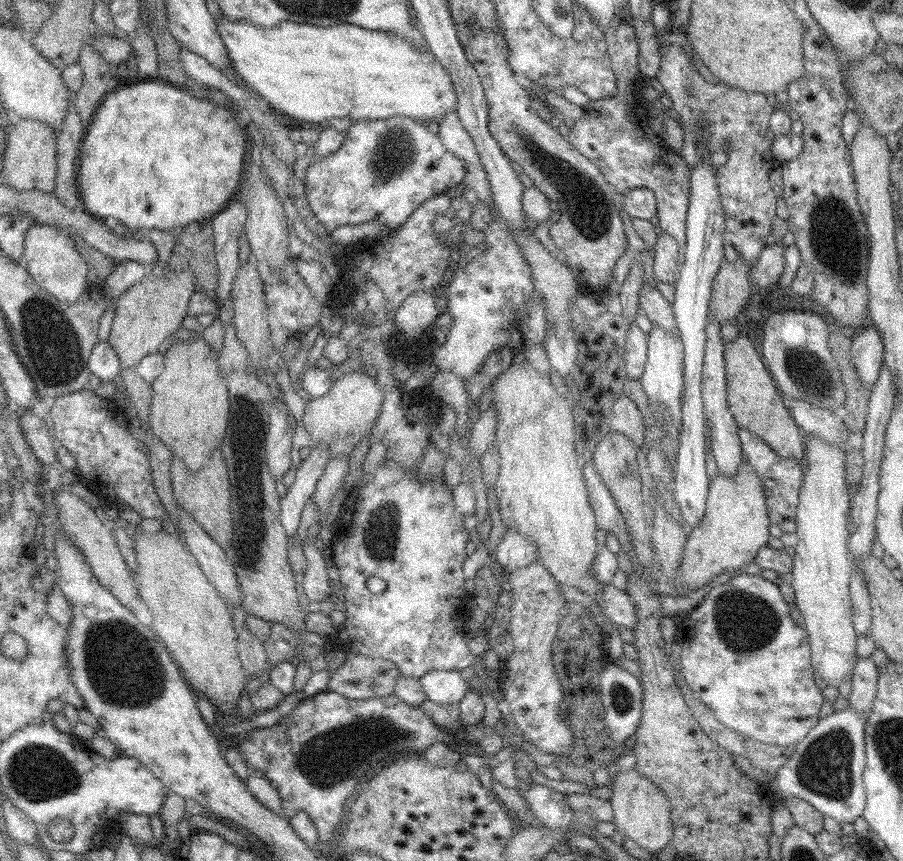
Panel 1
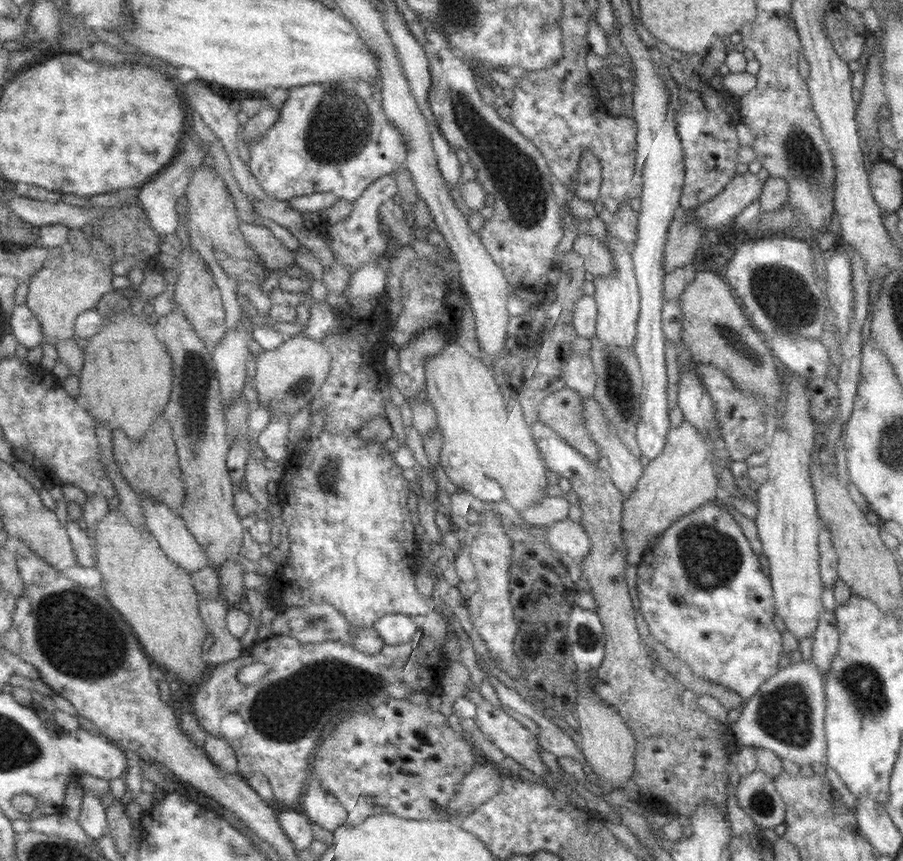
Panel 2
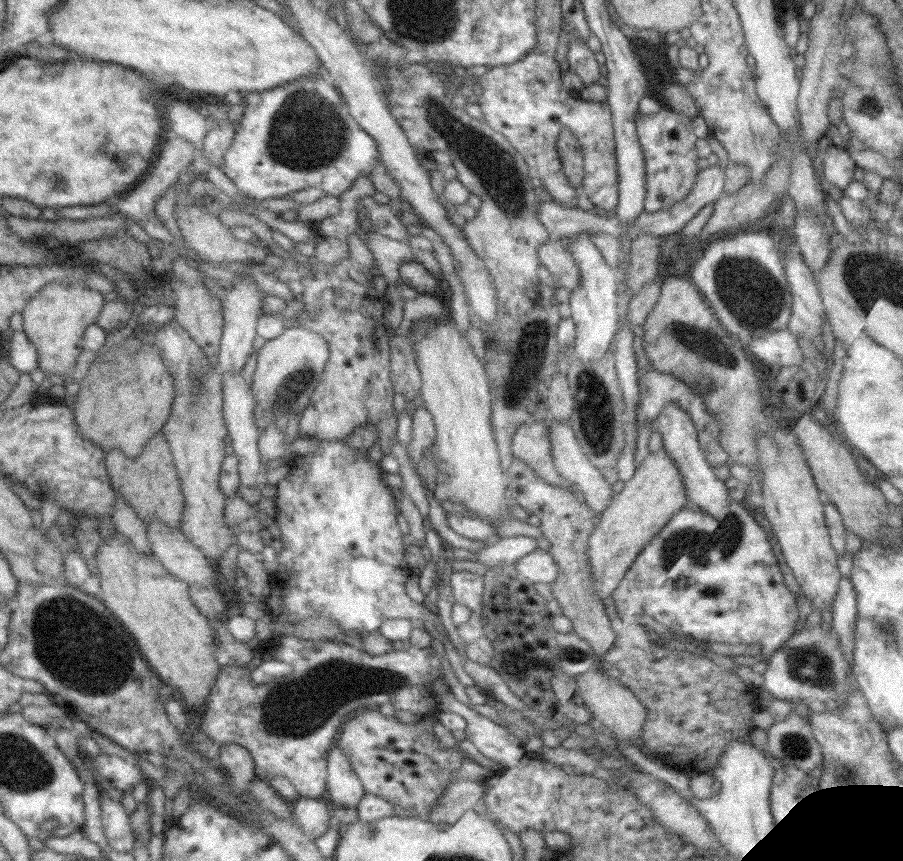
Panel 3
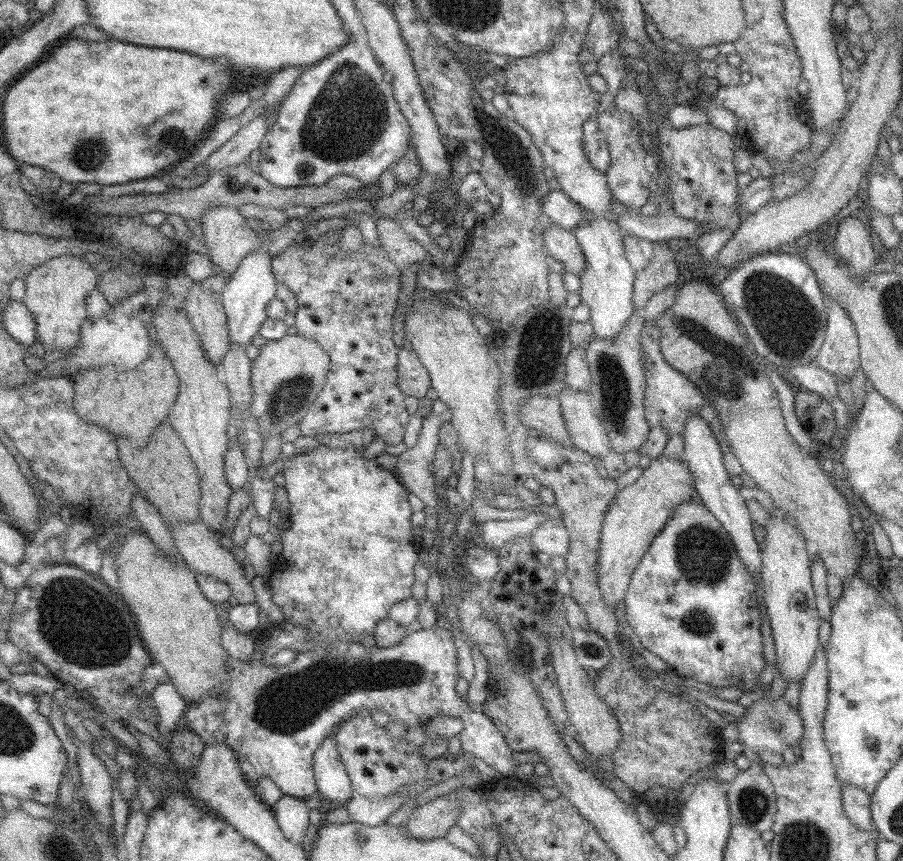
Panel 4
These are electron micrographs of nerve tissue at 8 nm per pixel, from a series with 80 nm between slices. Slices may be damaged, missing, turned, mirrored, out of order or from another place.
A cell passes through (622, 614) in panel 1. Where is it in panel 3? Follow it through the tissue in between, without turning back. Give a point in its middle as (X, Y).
(537, 567)

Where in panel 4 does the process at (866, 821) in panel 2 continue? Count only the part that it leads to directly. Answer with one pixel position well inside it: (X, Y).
(856, 805)

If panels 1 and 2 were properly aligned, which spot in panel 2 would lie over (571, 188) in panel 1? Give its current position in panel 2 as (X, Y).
(512, 174)

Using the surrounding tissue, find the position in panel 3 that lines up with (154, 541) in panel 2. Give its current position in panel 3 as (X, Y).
(147, 548)

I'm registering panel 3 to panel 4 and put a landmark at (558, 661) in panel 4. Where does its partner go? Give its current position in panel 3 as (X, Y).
(548, 667)

